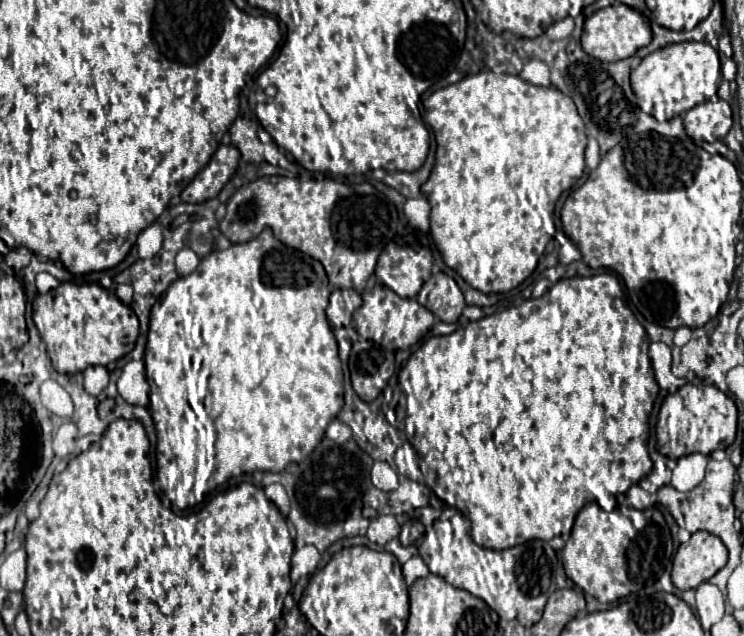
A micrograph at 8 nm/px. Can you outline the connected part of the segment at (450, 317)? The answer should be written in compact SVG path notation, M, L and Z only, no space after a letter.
M443 272L433 275L424 283L417 301L443 322L457 322L465 308L463 292L457 282Z

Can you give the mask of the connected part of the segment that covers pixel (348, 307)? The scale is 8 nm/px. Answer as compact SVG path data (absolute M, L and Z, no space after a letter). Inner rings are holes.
M339 289L332 292L326 310L328 321L333 328L348 326L352 316L362 304L362 295L354 289Z

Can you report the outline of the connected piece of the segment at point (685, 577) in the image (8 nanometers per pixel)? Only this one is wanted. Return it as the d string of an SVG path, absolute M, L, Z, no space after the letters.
M699 532L677 548L671 580L679 590L691 590L715 576L725 564L727 548L723 542L719 542L713 534Z

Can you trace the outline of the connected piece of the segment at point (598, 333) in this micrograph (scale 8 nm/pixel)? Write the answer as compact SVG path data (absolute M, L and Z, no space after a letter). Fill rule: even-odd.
M597 274L587 278L583 276L563 278L557 284L553 284L541 298L531 298L531 300L525 300L521 306L503 310L493 316L483 316L481 320L469 322L465 328L459 328L449 336L431 336L405 362L398 373L398 386L401 386L399 390L402 395L399 400L399 391L395 387L390 406L395 408L397 426L405 432L407 442L411 440L419 458L427 464L427 470L423 470L425 484L447 506L455 506L463 516L471 520L471 526L473 526L471 536L479 546L485 546L491 550L505 550L505 548L523 544L527 540L551 540L555 536L569 534L577 512L589 502L597 502L603 510L613 510L617 506L617 495L624 494L631 484L639 483L643 476L647 476L652 470L653 462L647 452L647 438L649 438L649 414L659 394L659 386L653 378L653 368L647 356L647 348L649 348L647 332L635 320L633 312L625 306L623 290L615 276ZM421 408L425 408L425 430L415 432L419 428Z

